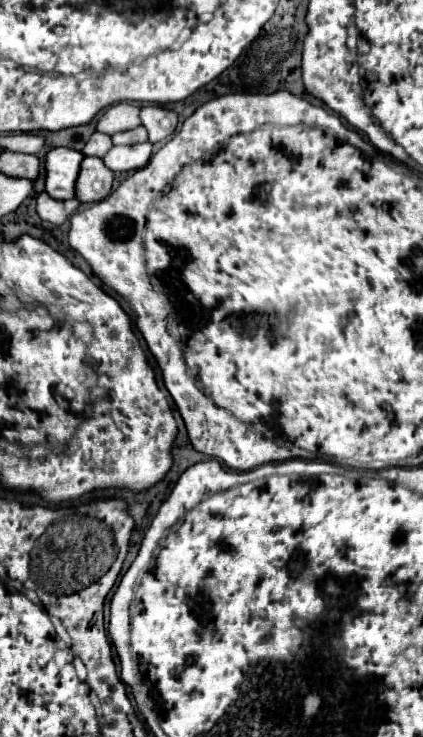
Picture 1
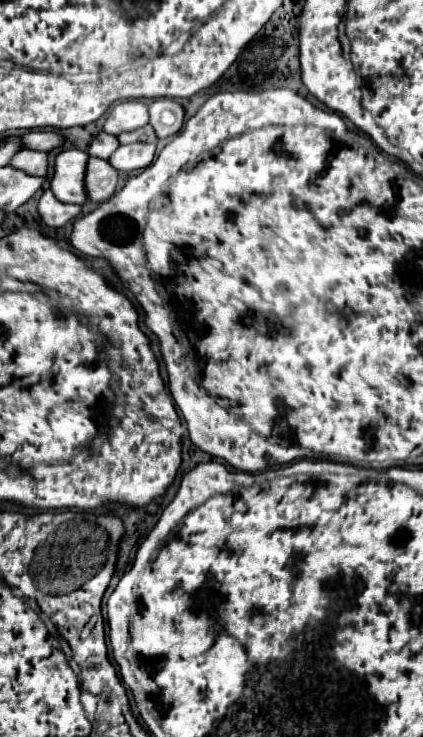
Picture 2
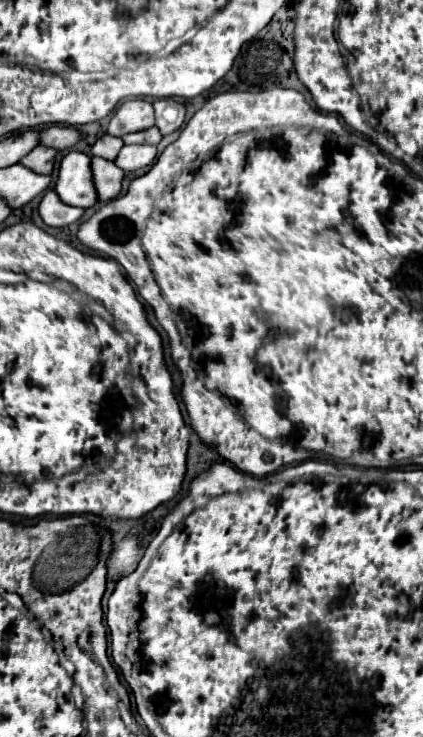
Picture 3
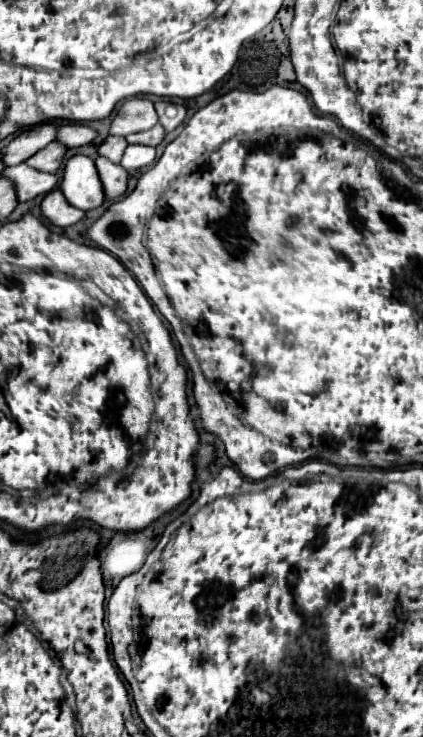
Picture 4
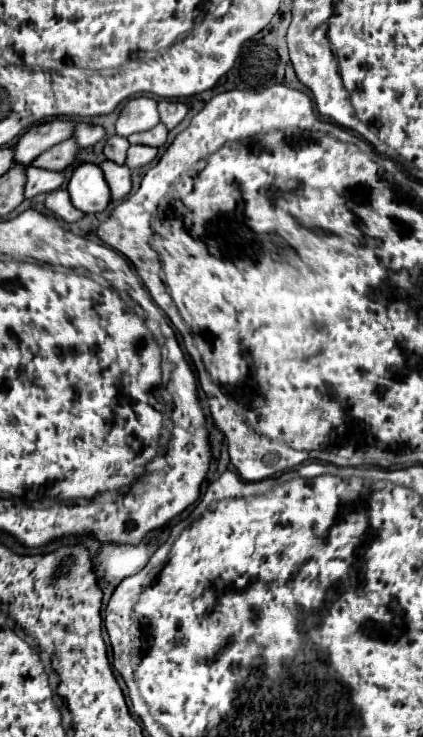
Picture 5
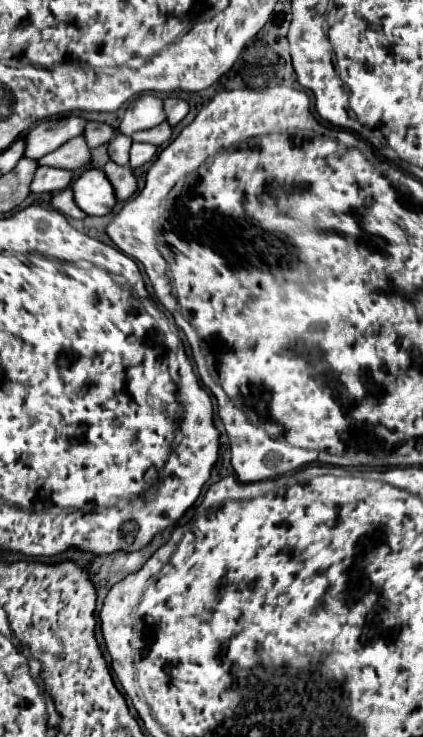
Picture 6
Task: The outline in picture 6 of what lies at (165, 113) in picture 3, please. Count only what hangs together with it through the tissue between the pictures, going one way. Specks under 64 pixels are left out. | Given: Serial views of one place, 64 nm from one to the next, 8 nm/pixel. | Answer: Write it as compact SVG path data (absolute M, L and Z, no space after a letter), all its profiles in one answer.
M166 98L164 100L164 108L166 108L166 116L168 122L172 122L170 126L176 126L186 114L188 114L188 102L182 98Z

